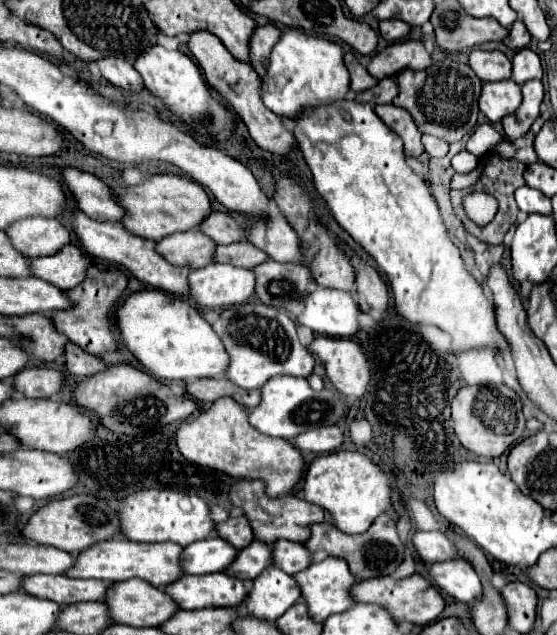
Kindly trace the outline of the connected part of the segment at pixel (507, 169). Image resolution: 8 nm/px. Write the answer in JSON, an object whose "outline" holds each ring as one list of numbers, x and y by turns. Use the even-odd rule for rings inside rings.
{"outline":[[490,156,490,160,488,160,486,166,484,166,482,178,480,178,474,186,464,188,464,190,452,190,452,204,454,204,456,216,462,220,464,228,466,228,470,234,474,234,476,238,480,238,480,240,484,240,484,242,488,242,488,244,500,244,500,242,504,240,506,230,516,222,518,206,516,206,516,202,514,202,514,190,524,184,524,178,522,178,524,168,526,168,526,166,524,166,522,162,518,162,518,160,504,160,504,158,498,158,498,156],[470,192,486,192,486,194,496,196,496,200,498,200,498,212,496,212,496,216,494,216,494,220,492,220,490,224,478,226,478,224,474,224,474,222,466,216,464,206,462,206,462,198,464,198,466,194,470,194]]}

